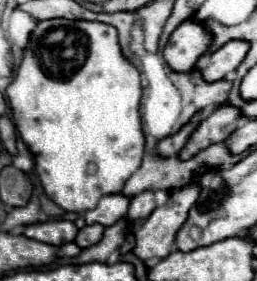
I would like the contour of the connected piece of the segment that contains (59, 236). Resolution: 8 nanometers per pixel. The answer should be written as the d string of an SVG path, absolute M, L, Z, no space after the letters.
M54 219L54 221L46 221L46 223L28 225L24 235L30 239L36 239L36 241L42 241L42 243L50 243L50 245L64 245L64 243L76 239L78 227L72 221Z

